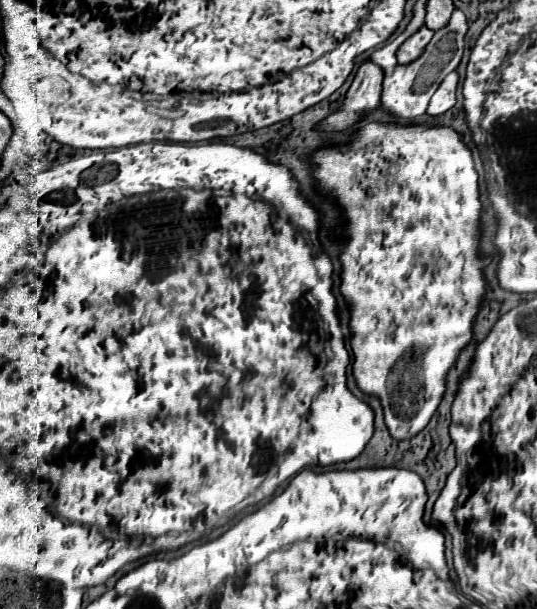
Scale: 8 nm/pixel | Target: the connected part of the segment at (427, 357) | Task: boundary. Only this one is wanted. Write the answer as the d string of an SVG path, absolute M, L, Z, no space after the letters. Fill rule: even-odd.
M369 123L361 131L356 132L356 138L352 145L347 147L335 147L335 149L319 149L311 155L313 163L317 163L317 169L313 169L313 175L317 179L317 187L325 193L335 195L337 203L345 209L347 219L347 237L349 243L345 251L341 253L343 273L341 273L341 293L347 299L351 307L351 349L355 355L353 363L353 375L357 379L357 385L363 393L377 395L381 399L383 411L385 411L385 423L393 439L403 441L415 437L433 417L443 393L445 393L445 375L449 367L455 363L455 357L459 351L469 343L471 339L471 325L473 317L477 313L477 305L481 301L481 295L485 293L485 281L483 281L483 267L489 263L489 259L481 259L477 255L477 235L479 235L479 187L477 187L477 171L473 167L473 157L469 147L461 141L461 135L457 135L449 127L399 127L399 125L383 125L383 123ZM465 255L471 257L471 265L465 265Z

